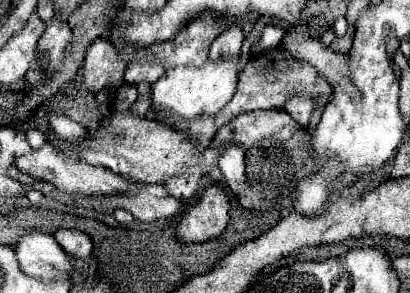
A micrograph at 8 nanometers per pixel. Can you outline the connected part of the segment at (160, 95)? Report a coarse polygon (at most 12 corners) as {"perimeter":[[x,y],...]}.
{"perimeter":[[237,59],[175,67],[151,107],[191,121],[215,115],[237,87]]}

